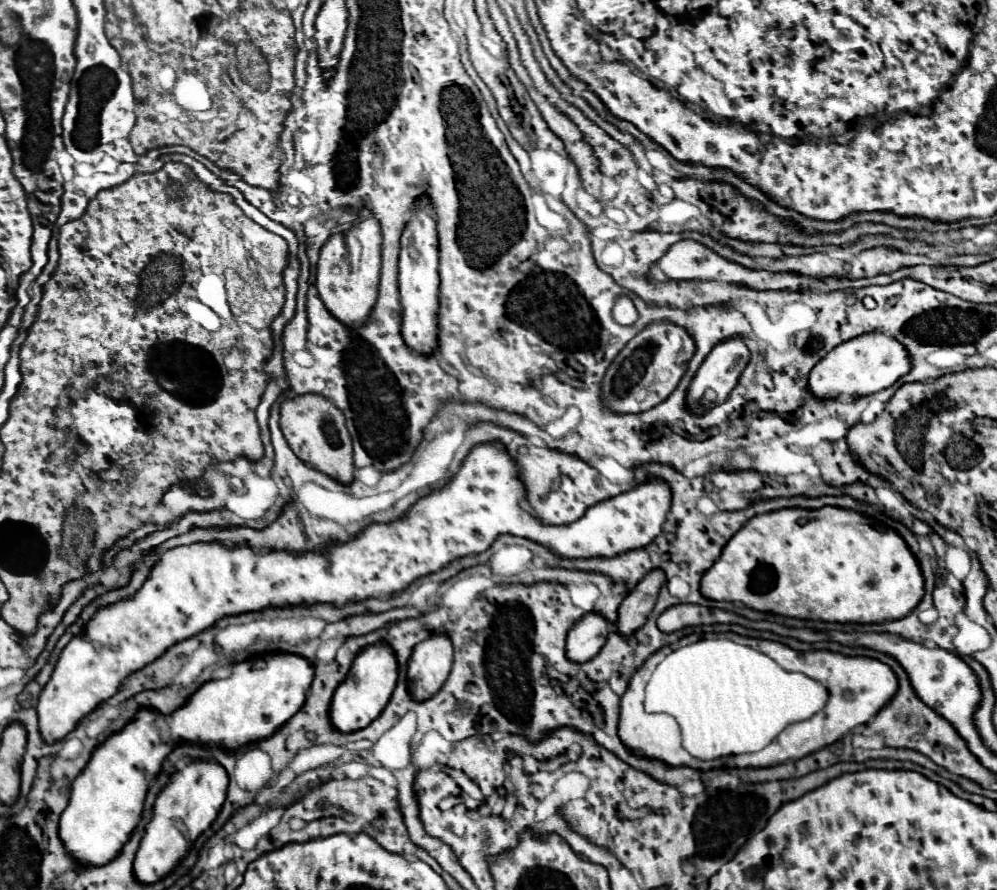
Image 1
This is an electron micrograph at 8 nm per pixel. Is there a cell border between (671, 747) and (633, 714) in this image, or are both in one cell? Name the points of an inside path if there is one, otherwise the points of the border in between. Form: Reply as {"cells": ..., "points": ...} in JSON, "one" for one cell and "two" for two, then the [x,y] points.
{"cells":"one","points":[[652,729]]}

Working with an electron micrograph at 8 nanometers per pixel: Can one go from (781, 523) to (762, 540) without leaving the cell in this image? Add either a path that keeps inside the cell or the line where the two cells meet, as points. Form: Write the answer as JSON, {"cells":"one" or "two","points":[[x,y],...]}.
{"cells":"one","points":[[773,533]]}

